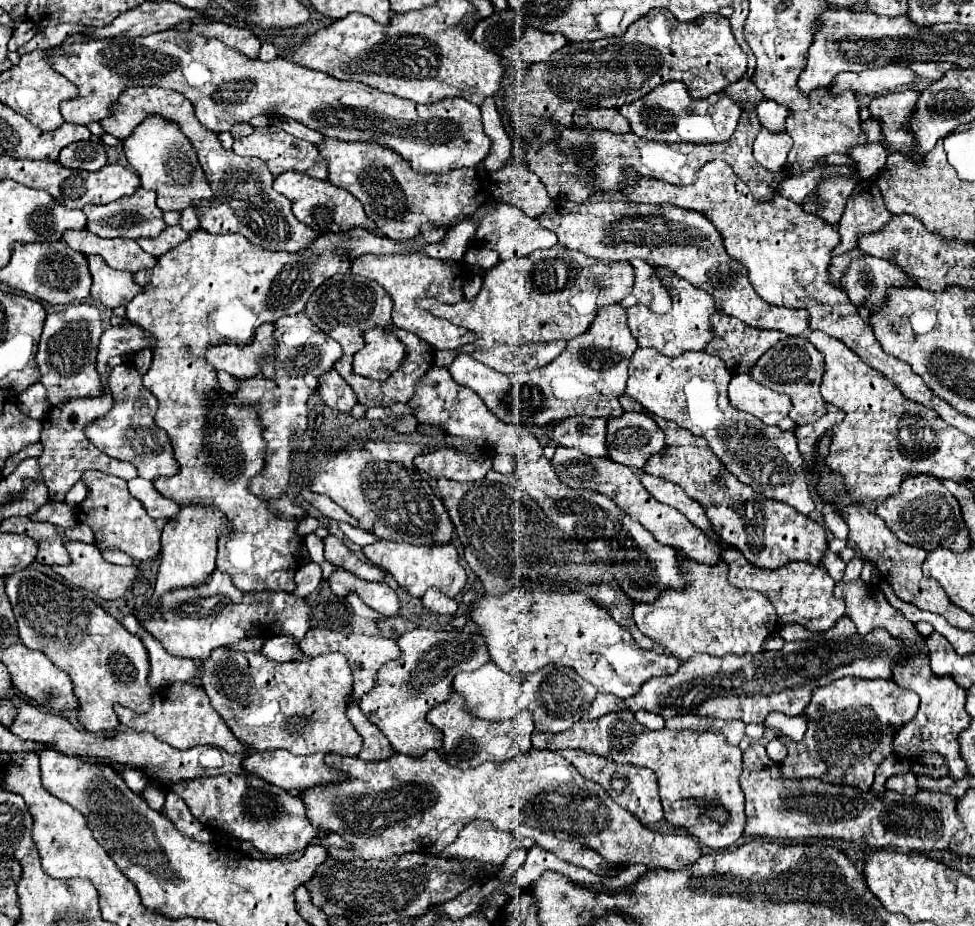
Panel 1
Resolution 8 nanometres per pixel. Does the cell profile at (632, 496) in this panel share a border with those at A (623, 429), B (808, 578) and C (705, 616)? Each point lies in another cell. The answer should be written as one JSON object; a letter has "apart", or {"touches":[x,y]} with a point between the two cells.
{"A":{"touches":[622,464]},"B":{"touches":[723,552]},"C":{"touches":[704,563]}}

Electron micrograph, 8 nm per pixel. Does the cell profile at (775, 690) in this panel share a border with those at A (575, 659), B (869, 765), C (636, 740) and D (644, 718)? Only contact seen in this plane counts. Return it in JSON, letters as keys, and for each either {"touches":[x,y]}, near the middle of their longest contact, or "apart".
{"A":{"touches":[640,687]},"B":{"touches":[841,678]},"C":{"touches":[610,712]},"D":{"touches":[651,712]}}

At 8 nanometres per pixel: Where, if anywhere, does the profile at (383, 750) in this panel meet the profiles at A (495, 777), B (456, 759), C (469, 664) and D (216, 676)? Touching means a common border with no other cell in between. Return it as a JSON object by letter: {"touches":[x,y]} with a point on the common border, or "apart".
{"A":{"touches":[375,760]},"B":"apart","C":{"touches":[379,730]},"D":{"touches":[356,732]}}

